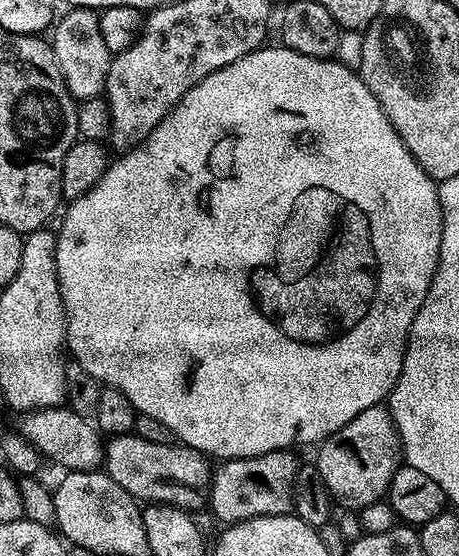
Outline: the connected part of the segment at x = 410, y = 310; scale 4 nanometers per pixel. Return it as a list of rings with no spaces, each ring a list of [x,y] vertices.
[[[267,44],[267,45],[264,45],[264,46],[263,46],[263,47],[262,47],[262,48],[260,48],[260,49],[257,49],[257,50],[255,50],[255,51],[254,51],[254,52],[252,52],[252,53],[251,53],[251,54],[246,54],[246,55],[245,55],[245,56],[241,56],[241,60],[233,60],[233,64],[229,64],[229,65],[228,65],[228,66],[226,66],[226,67],[225,67],[225,68],[221,68],[221,69],[220,69],[220,70],[218,70],[218,71],[217,71],[217,72],[213,72],[213,73],[212,73],[212,74],[210,74],[210,75],[209,75],[209,76],[205,76],[205,80],[201,80],[201,81],[200,81],[200,82],[199,82],[199,83],[197,83],[197,84],[196,84],[196,85],[195,85],[195,86],[194,86],[194,87],[193,87],[193,88],[189,88],[189,92],[185,92],[185,96],[184,96],[184,97],[183,97],[183,98],[182,98],[182,99],[181,99],[181,100],[180,100],[180,101],[179,101],[179,105],[178,105],[178,106],[174,106],[174,108],[172,108],[172,109],[171,109],[171,111],[170,111],[170,112],[169,112],[169,113],[167,113],[167,115],[166,115],[166,116],[165,116],[165,120],[161,120],[161,124],[157,124],[157,128],[153,128],[153,132],[149,132],[149,136],[148,136],[148,137],[147,137],[147,139],[146,139],[146,140],[144,140],[144,142],[143,142],[143,143],[142,143],[142,144],[140,144],[140,145],[139,145],[139,146],[134,146],[134,148],[132,148],[132,150],[128,150],[128,151],[126,151],[126,153],[124,153],[124,154],[123,154],[123,155],[122,155],[122,156],[119,156],[119,157],[116,157],[116,158],[119,158],[119,159],[117,159],[117,160],[116,160],[116,162],[115,162],[115,159],[114,159],[114,161],[112,161],[112,162],[111,162],[111,163],[110,163],[110,165],[108,165],[108,168],[107,168],[107,171],[106,171],[106,172],[105,172],[105,173],[104,173],[104,174],[103,174],[103,175],[102,175],[102,176],[101,176],[101,180],[97,180],[97,184],[96,184],[96,185],[95,185],[95,186],[94,186],[94,188],[92,188],[92,189],[91,189],[91,190],[90,190],[90,191],[89,191],[89,192],[85,192],[85,196],[81,196],[81,197],[80,197],[80,198],[76,198],[76,199],[74,199],[74,201],[72,201],[72,202],[71,202],[71,203],[70,203],[70,205],[68,205],[68,206],[71,206],[71,207],[69,207],[69,208],[68,208],[68,210],[67,210],[67,215],[65,215],[65,216],[64,216],[64,218],[63,218],[63,223],[61,223],[61,224],[60,224],[60,226],[57,226],[57,248],[56,248],[56,249],[55,249],[55,259],[56,259],[56,260],[57,260],[57,280],[58,280],[58,281],[59,281],[59,287],[60,287],[60,288],[61,288],[61,296],[62,296],[62,297],[63,297],[63,312],[64,312],[64,314],[66,314],[66,315],[67,315],[67,317],[68,317],[68,319],[67,319],[67,341],[66,341],[66,343],[65,343],[65,346],[66,346],[66,349],[67,349],[67,350],[68,350],[68,351],[69,351],[69,354],[70,354],[70,357],[71,357],[71,358],[72,358],[72,359],[74,359],[74,361],[77,361],[77,362],[79,362],[79,363],[80,363],[80,364],[81,364],[81,368],[85,368],[85,372],[89,372],[89,376],[93,376],[93,377],[94,377],[94,378],[96,378],[96,379],[97,379],[97,381],[98,381],[98,382],[99,382],[99,383],[100,383],[100,384],[102,384],[102,385],[103,385],[103,386],[112,386],[112,387],[113,387],[113,388],[117,388],[117,389],[118,389],[118,390],[120,390],[120,391],[121,391],[121,392],[125,392],[125,396],[129,396],[129,400],[130,400],[130,401],[131,401],[131,402],[132,402],[132,404],[134,404],[134,405],[135,405],[135,409],[136,409],[136,411],[138,411],[138,413],[141,413],[141,414],[144,414],[144,415],[145,415],[145,416],[157,416],[157,420],[161,420],[161,424],[166,424],[166,425],[167,425],[167,427],[168,427],[168,428],[173,428],[173,432],[174,432],[174,433],[175,433],[175,436],[176,436],[176,439],[178,439],[178,441],[179,441],[179,442],[180,442],[180,443],[182,443],[182,445],[184,445],[184,446],[192,446],[192,447],[193,447],[193,449],[194,449],[194,450],[198,450],[198,451],[199,451],[199,453],[200,453],[200,454],[202,454],[202,455],[204,455],[204,456],[210,456],[210,457],[211,457],[211,458],[212,458],[212,459],[215,459],[215,460],[226,460],[226,459],[229,459],[229,458],[252,458],[252,457],[253,457],[253,456],[261,456],[261,455],[262,455],[262,454],[264,454],[264,453],[265,453],[265,452],[273,452],[273,451],[274,451],[274,450],[286,450],[286,449],[288,449],[288,448],[291,448],[291,447],[294,447],[294,445],[293,445],[293,444],[294,444],[294,442],[315,442],[315,443],[314,443],[314,444],[319,444],[319,443],[322,443],[322,441],[323,441],[323,439],[325,439],[325,438],[328,438],[328,437],[329,437],[329,436],[333,436],[333,432],[337,432],[337,431],[338,431],[338,430],[340,430],[340,429],[341,429],[341,428],[345,428],[345,424],[349,424],[349,420],[353,420],[353,416],[357,416],[357,415],[358,415],[358,414],[360,414],[360,413],[361,413],[361,412],[365,412],[365,408],[373,408],[373,407],[374,407],[374,406],[377,406],[377,405],[380,405],[380,403],[382,403],[382,402],[383,402],[383,401],[384,401],[384,399],[386,399],[386,398],[387,398],[387,397],[388,397],[388,395],[390,395],[390,393],[391,393],[391,390],[392,390],[392,388],[393,388],[393,387],[394,387],[394,386],[395,386],[395,385],[396,385],[396,384],[397,384],[397,376],[401,376],[401,368],[402,368],[402,367],[403,367],[403,357],[404,357],[404,356],[405,356],[405,348],[406,348],[406,347],[407,347],[407,333],[408,333],[408,332],[409,332],[409,328],[410,328],[410,327],[411,327],[411,325],[412,325],[412,324],[413,324],[413,320],[414,320],[414,319],[415,319],[415,317],[416,317],[416,316],[417,316],[417,312],[418,312],[418,311],[419,311],[419,309],[420,309],[420,308],[421,308],[421,304],[425,304],[425,296],[426,296],[426,295],[427,295],[427,293],[428,293],[428,292],[429,292],[429,284],[433,284],[433,276],[434,276],[434,275],[435,275],[435,273],[436,273],[436,272],[437,272],[437,264],[438,264],[438,263],[439,263],[439,257],[440,257],[440,256],[441,256],[441,232],[442,232],[442,231],[443,231],[443,213],[442,213],[442,212],[441,212],[441,204],[440,204],[440,203],[439,203],[439,188],[438,188],[438,185],[437,185],[437,183],[436,183],[436,181],[435,181],[435,179],[433,179],[433,178],[430,178],[430,177],[429,177],[429,175],[428,175],[428,174],[427,174],[427,173],[426,173],[426,172],[424,172],[424,170],[423,170],[423,169],[421,169],[421,168],[420,168],[420,167],[419,167],[419,165],[418,165],[418,164],[417,164],[417,160],[413,160],[413,156],[412,156],[412,155],[411,155],[411,153],[410,153],[410,152],[409,152],[409,148],[405,148],[405,144],[404,144],[404,143],[403,143],[403,141],[402,141],[402,140],[401,140],[401,136],[397,136],[397,132],[396,132],[396,131],[395,131],[395,129],[394,129],[394,128],[393,128],[393,124],[389,124],[389,120],[388,120],[388,119],[387,119],[387,117],[386,117],[386,116],[385,116],[385,112],[384,112],[384,111],[383,111],[383,109],[382,109],[382,108],[381,108],[381,104],[377,104],[377,100],[376,100],[376,99],[375,99],[375,97],[374,97],[374,96],[373,96],[373,92],[369,92],[369,88],[368,88],[368,87],[367,87],[367,85],[366,85],[366,84],[365,84],[365,83],[363,83],[363,79],[362,79],[362,78],[360,78],[360,77],[359,77],[359,75],[358,75],[358,73],[356,73],[356,71],[355,71],[355,70],[354,70],[354,69],[352,69],[352,67],[349,67],[349,66],[345,66],[345,65],[343,65],[343,63],[342,63],[342,62],[340,62],[340,61],[338,61],[338,60],[336,60],[336,59],[335,59],[335,58],[334,58],[334,57],[329,57],[329,58],[314,58],[314,57],[313,57],[313,56],[301,56],[301,52],[293,52],[293,51],[292,51],[292,50],[288,50],[288,49],[287,49],[287,47],[286,47],[286,46],[284,46],[284,45],[282,45],[282,44],[274,44],[274,45],[275,45],[275,46],[271,46],[271,45],[272,45],[272,44]]]

